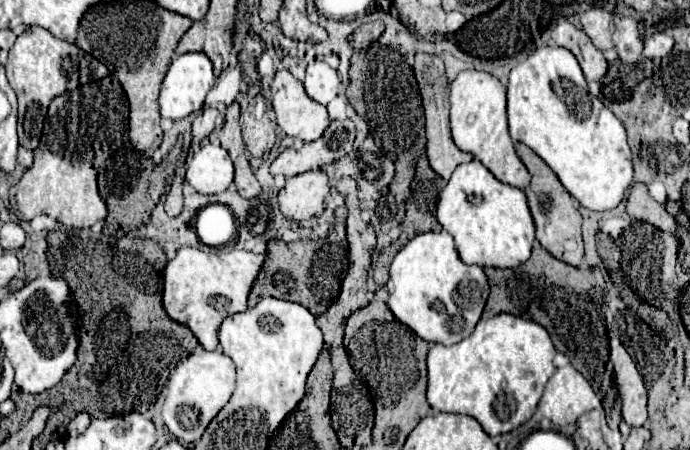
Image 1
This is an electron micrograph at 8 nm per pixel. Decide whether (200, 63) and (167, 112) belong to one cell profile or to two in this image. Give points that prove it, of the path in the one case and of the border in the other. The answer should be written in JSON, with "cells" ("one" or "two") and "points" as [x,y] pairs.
{"cells":"one","points":[[168,103]]}

